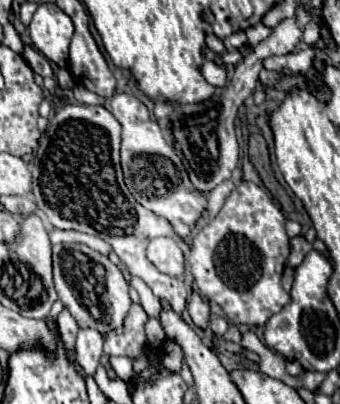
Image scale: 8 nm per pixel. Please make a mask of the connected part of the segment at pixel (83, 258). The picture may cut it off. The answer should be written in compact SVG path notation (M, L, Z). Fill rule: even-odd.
M58 243L52 247L54 261L54 287L58 299L72 313L78 327L96 329L106 335L110 329L118 329L130 311L132 299L128 295L128 283L122 271L110 263L108 257L82 243Z

